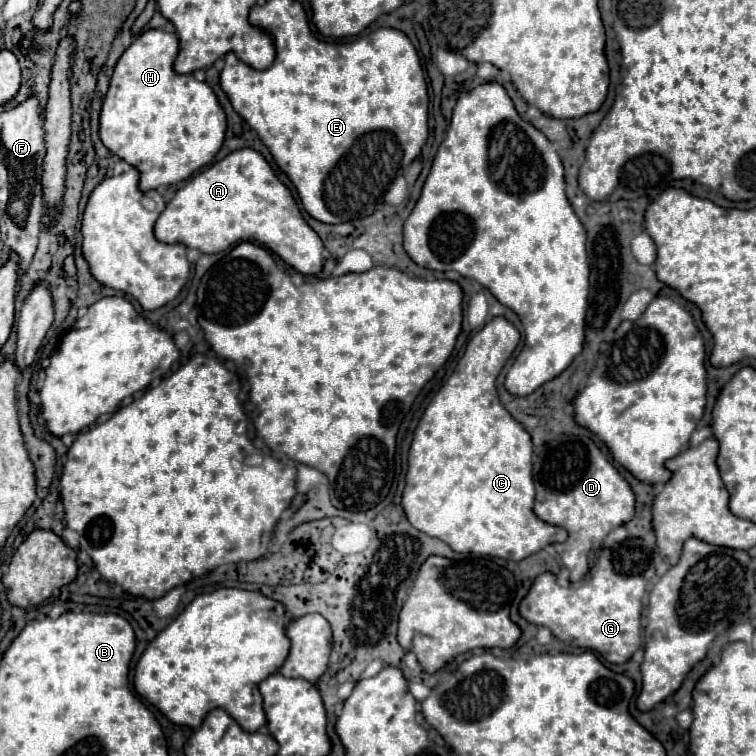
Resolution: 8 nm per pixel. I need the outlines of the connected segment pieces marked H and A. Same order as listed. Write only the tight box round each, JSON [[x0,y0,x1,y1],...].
[[100,30,226,190],[154,148,324,274]]

